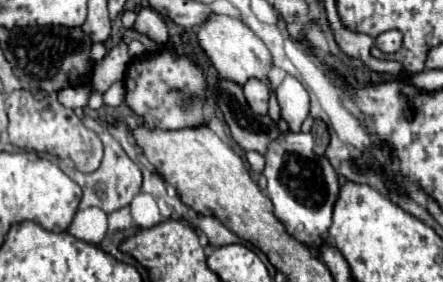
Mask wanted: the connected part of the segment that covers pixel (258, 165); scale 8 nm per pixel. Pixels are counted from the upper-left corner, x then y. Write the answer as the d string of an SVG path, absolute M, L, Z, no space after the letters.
M248 151L248 153L246 153L246 161L248 161L248 165L250 165L250 169L252 169L254 173L262 173L262 171L264 171L266 161L264 161L264 155L262 155L262 153Z

